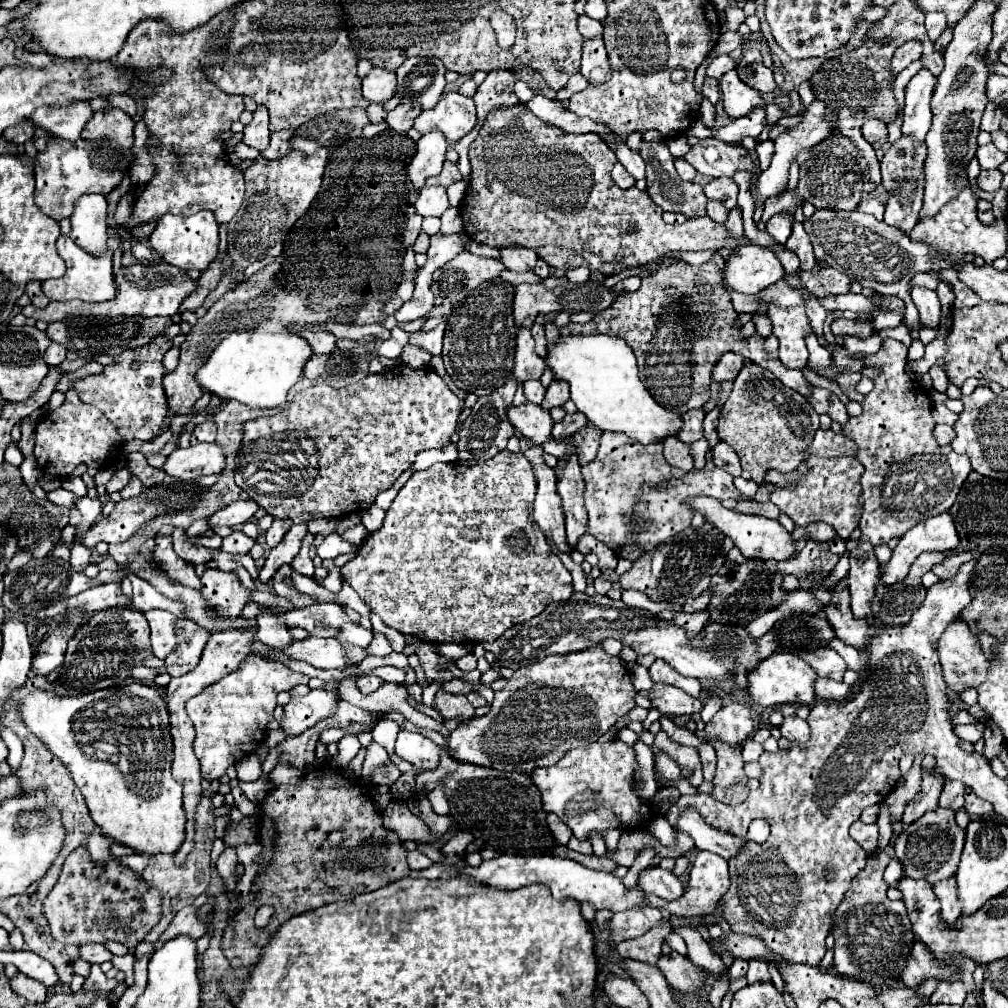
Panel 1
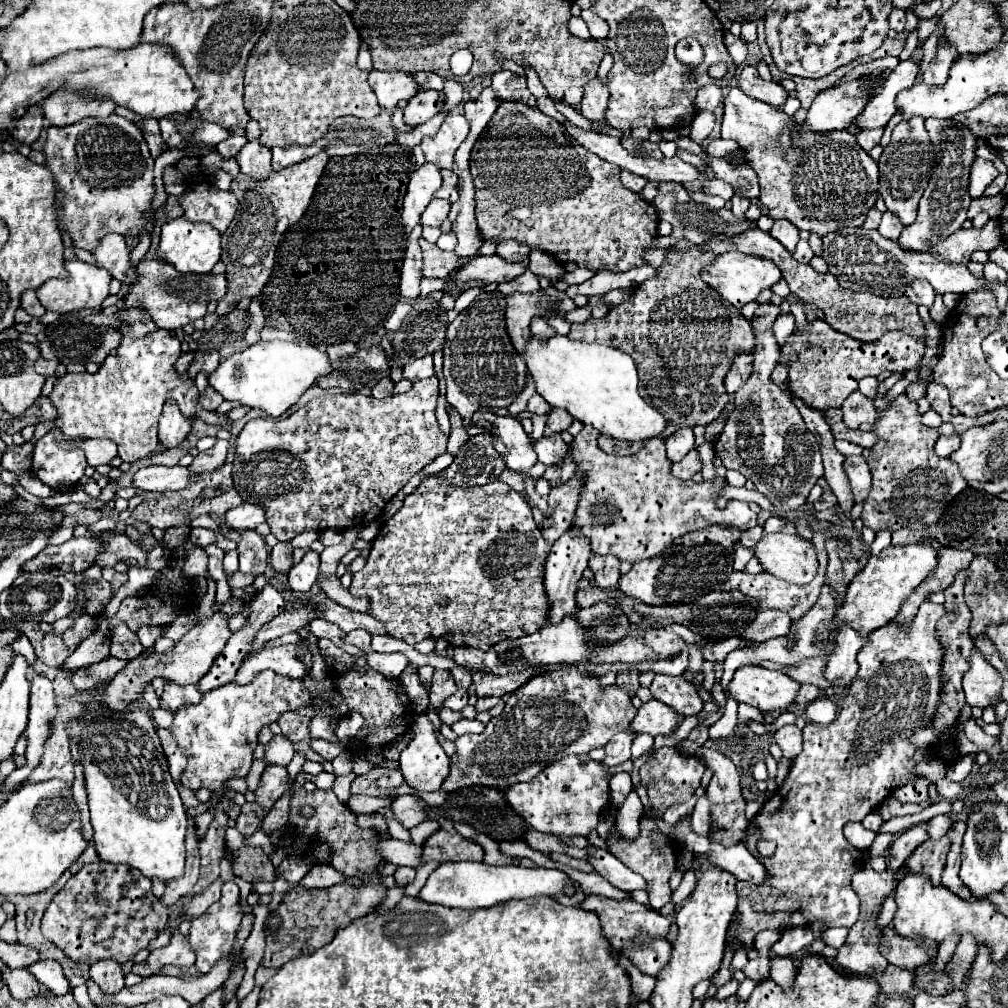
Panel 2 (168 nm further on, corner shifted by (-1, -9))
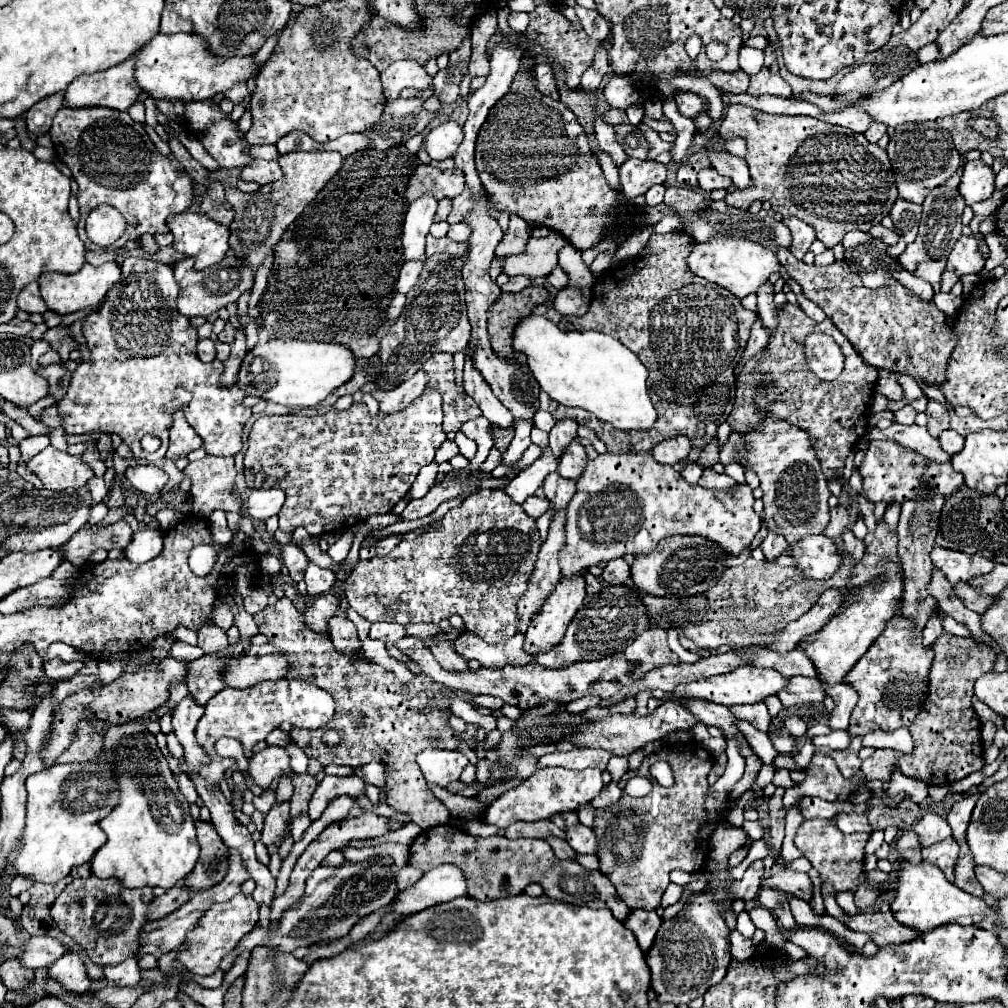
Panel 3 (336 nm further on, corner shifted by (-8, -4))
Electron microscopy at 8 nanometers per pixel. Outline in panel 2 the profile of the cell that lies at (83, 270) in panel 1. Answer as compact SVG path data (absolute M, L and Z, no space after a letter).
M82 260L66 262L66 270L70 274L68 278L64 278L64 280L48 280L46 284L42 284L36 290L36 296L38 296L40 304L46 310L64 314L64 312L72 312L72 310L80 310L80 308L98 308L102 304L102 300L110 294L108 286L110 286L112 276L108 274L108 270L90 266L90 264L82 262Z

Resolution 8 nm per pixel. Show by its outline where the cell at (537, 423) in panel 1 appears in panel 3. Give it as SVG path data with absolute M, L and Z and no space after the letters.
M573 441L561 455L557 463L557 473L567 479L579 479L579 473L583 473L583 465L587 463L585 447L577 441Z

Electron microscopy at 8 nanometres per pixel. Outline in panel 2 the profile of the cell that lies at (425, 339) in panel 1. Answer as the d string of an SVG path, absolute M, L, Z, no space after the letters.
M422 356L406 364L404 368L404 378L410 382L418 382L422 378L434 376L434 366L432 366L432 356Z

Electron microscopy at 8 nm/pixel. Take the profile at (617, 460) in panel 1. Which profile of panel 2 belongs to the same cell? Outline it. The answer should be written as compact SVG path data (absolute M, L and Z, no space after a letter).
M584 426L572 442L576 472L584 482L572 526L590 538L594 554L614 554L620 560L638 562L662 554L674 538L694 530L708 526L748 530L756 526L756 514L746 502L730 500L724 510L716 506L716 494L726 486L724 478L700 484L674 478L662 438L648 440L644 448L632 456L610 456L598 448L598 436L600 432L596 428Z

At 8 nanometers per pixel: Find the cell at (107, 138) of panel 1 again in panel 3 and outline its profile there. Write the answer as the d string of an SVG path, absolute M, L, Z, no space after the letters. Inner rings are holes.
M61 107L51 125L55 155L65 163L79 185L77 201L81 209L79 237L85 249L117 251L129 239L139 239L143 233L169 233L165 221L169 215L183 213L193 203L193 181L183 171L175 157L163 157L145 133L145 127L129 117L127 111L111 109L67 109ZM99 207L115 207L127 221L125 233L109 247L97 247L85 235L87 215Z

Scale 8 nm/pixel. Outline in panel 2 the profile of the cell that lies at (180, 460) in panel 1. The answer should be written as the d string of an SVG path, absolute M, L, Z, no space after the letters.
M146 466L134 474L132 486L138 490L148 490L148 492L174 492L174 490L186 488L190 478L192 476L190 476L188 468Z

